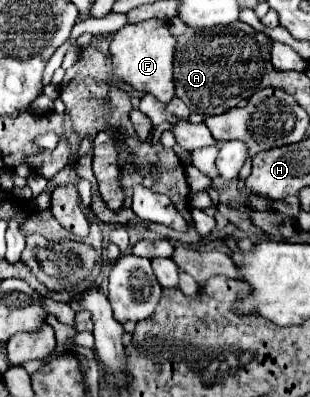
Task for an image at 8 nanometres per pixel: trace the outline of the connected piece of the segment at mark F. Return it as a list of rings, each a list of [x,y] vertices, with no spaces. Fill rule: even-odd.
[[[145,20],[133,26],[127,24],[115,34],[109,46],[115,76],[143,94],[153,94],[163,104],[167,104],[175,96],[173,54],[175,54],[175,38],[169,34],[167,22],[163,20]]]

